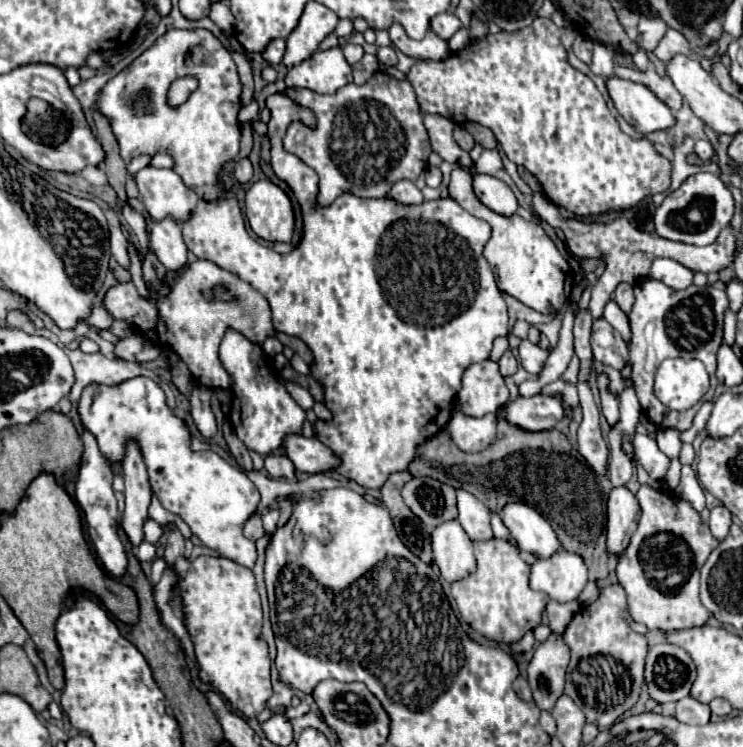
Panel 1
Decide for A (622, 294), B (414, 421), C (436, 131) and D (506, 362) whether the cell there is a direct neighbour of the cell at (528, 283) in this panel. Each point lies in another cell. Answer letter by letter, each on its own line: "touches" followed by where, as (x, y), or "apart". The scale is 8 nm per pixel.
A: apart
B: touches (484, 221)
C: touches (463, 167)
D: apart

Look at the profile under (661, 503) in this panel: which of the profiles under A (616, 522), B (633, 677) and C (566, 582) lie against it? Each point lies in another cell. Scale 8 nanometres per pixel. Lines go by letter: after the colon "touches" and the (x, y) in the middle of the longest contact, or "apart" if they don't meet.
A: touches (636, 526)
B: touches (624, 591)
C: apart

